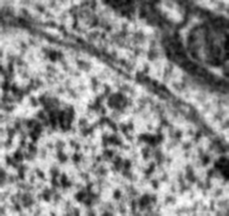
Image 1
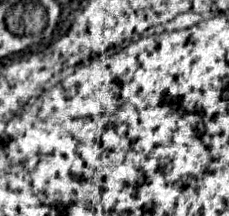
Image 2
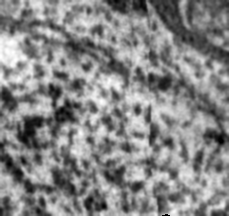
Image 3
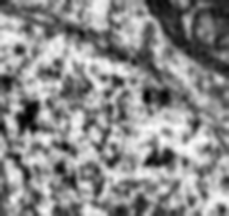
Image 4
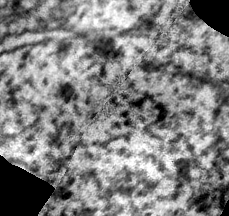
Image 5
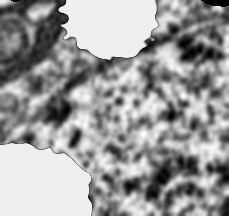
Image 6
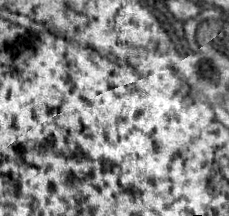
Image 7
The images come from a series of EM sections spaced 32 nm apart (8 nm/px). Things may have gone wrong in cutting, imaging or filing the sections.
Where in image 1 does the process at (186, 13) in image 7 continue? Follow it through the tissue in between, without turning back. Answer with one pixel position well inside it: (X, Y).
(169, 9)

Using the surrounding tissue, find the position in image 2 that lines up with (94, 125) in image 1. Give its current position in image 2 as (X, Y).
(137, 109)

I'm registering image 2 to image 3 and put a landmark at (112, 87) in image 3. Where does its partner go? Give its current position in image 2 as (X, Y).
(121, 69)

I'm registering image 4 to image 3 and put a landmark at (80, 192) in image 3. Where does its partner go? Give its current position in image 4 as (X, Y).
(78, 177)

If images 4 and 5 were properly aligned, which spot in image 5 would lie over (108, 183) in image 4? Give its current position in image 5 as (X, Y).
(76, 174)

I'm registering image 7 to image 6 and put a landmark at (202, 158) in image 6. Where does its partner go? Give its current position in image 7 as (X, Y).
(39, 138)

